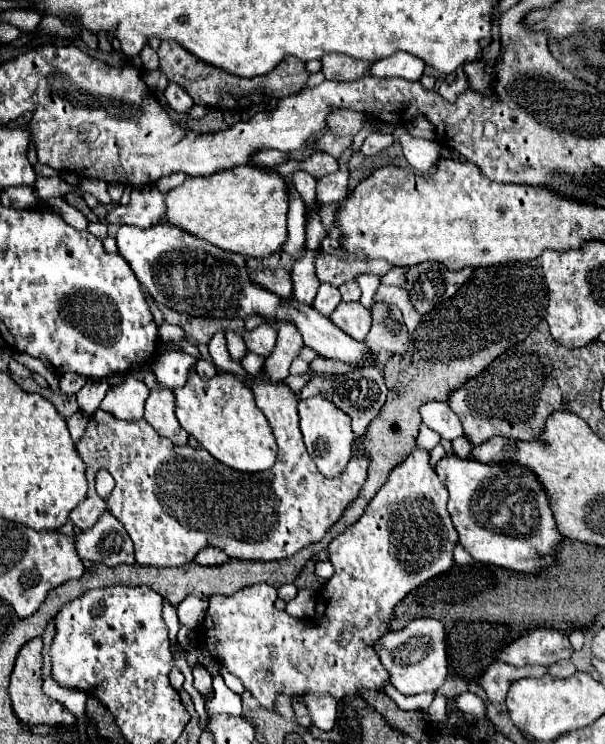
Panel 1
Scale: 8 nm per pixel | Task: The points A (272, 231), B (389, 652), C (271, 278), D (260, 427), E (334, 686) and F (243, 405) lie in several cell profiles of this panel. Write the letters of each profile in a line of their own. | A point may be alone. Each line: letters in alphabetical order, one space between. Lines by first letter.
A
B
C
D F
E

